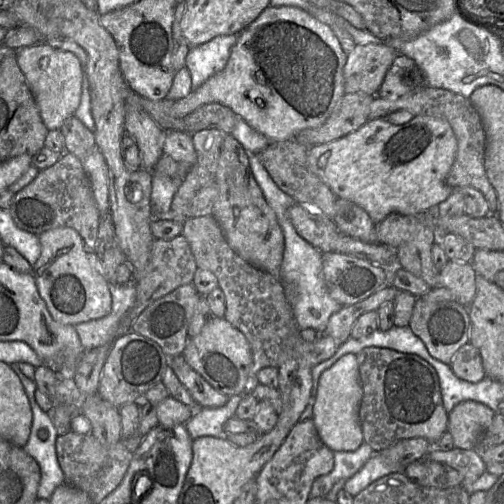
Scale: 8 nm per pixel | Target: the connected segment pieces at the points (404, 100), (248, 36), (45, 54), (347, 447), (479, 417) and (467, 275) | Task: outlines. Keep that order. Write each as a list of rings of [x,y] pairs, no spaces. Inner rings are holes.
[[[426,86],[419,91],[406,94],[397,99],[384,99],[376,96],[370,105],[369,120],[387,118],[389,114],[399,110],[406,110],[414,116],[441,118],[450,124],[457,140],[457,152],[446,179],[447,185],[453,189],[465,186],[477,189],[484,195],[488,202],[491,214],[496,214],[499,207],[497,194],[487,178],[484,167],[485,131],[481,117],[469,98],[450,90],[430,86]]]
[[[269,6],[238,34],[226,66],[188,96],[177,100],[171,114],[184,117],[204,104],[218,103],[230,108],[271,142],[294,140],[300,131],[323,125],[345,95],[343,69],[346,59],[347,54],[330,26],[297,7]]]
[[[46,43],[19,49],[16,57],[45,126],[48,130],[60,130],[64,122],[74,116],[81,102],[83,70],[79,59],[69,51]]]
[[[348,353],[325,370],[314,396],[312,420],[323,443],[333,452],[354,451],[364,443],[359,418],[363,389],[355,354]]]
[[[466,400],[458,403],[448,415],[447,431],[452,435],[454,448],[478,449],[481,437],[491,424],[494,411],[483,403]]]
[[[449,260],[439,270],[440,284],[458,297],[458,302],[468,306],[476,293],[476,272],[471,262]]]

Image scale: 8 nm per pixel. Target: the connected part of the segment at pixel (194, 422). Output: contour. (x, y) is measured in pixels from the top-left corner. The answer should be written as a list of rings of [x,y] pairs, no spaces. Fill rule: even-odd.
[[[243,395],[230,397],[225,405],[217,408],[198,408],[185,424],[186,430],[194,440],[202,436],[223,437],[225,423],[235,416]]]

